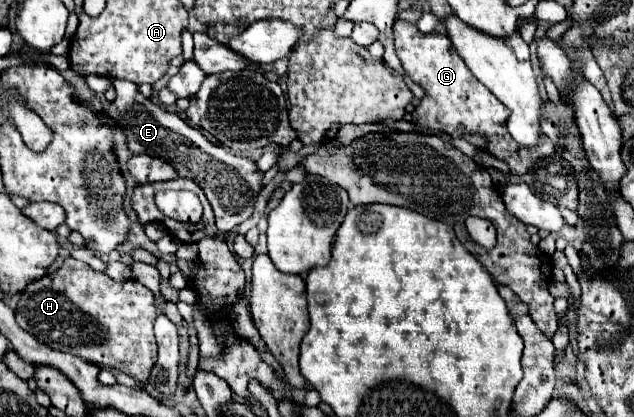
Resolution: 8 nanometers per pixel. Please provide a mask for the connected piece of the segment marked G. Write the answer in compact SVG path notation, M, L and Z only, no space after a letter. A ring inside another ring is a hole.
M396 20L394 24L394 48L396 54L408 72L408 76L424 88L424 98L412 112L412 122L422 128L432 128L450 134L452 138L464 138L478 150L486 150L488 154L504 160L510 166L510 172L522 176L528 168L538 160L546 158L554 152L554 144L540 134L540 144L532 148L520 148L516 140L508 134L506 120L508 108L484 86L480 84L474 74L468 70L464 60L452 50L452 42L444 34L426 34L422 36L416 24L408 24Z

